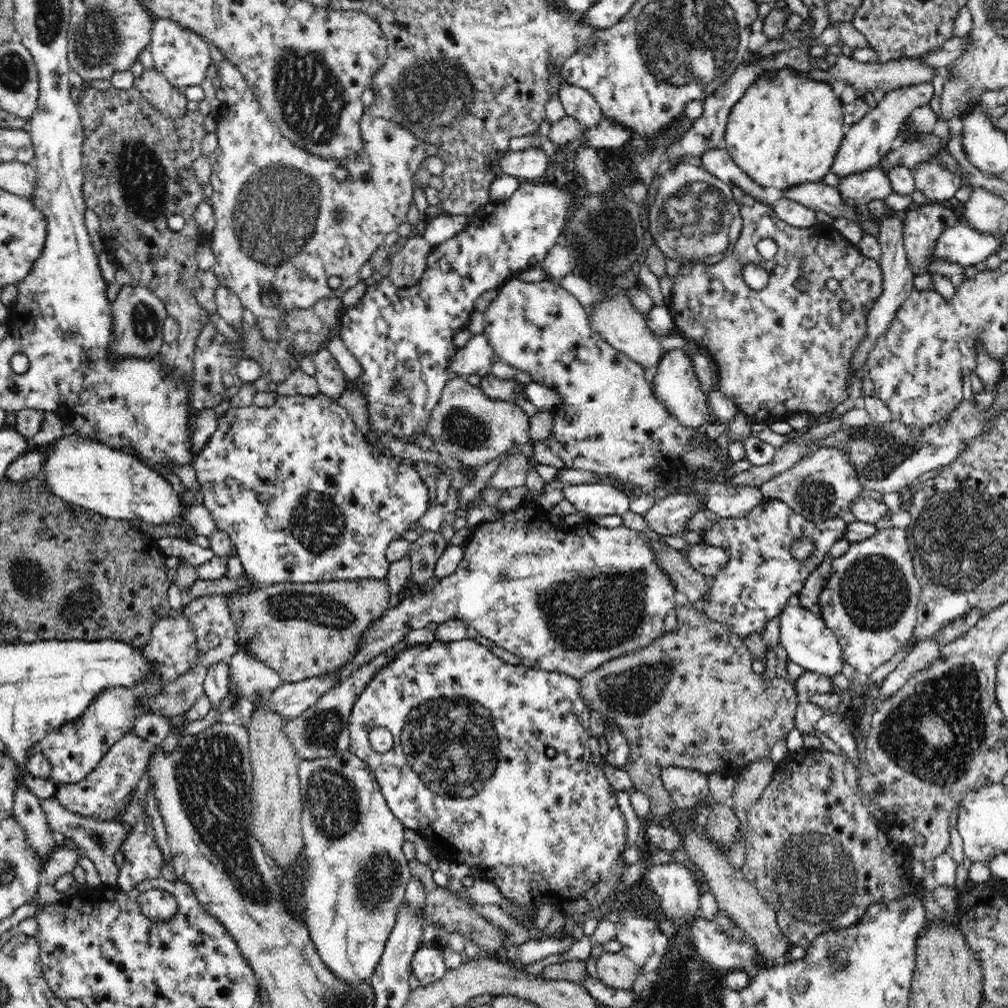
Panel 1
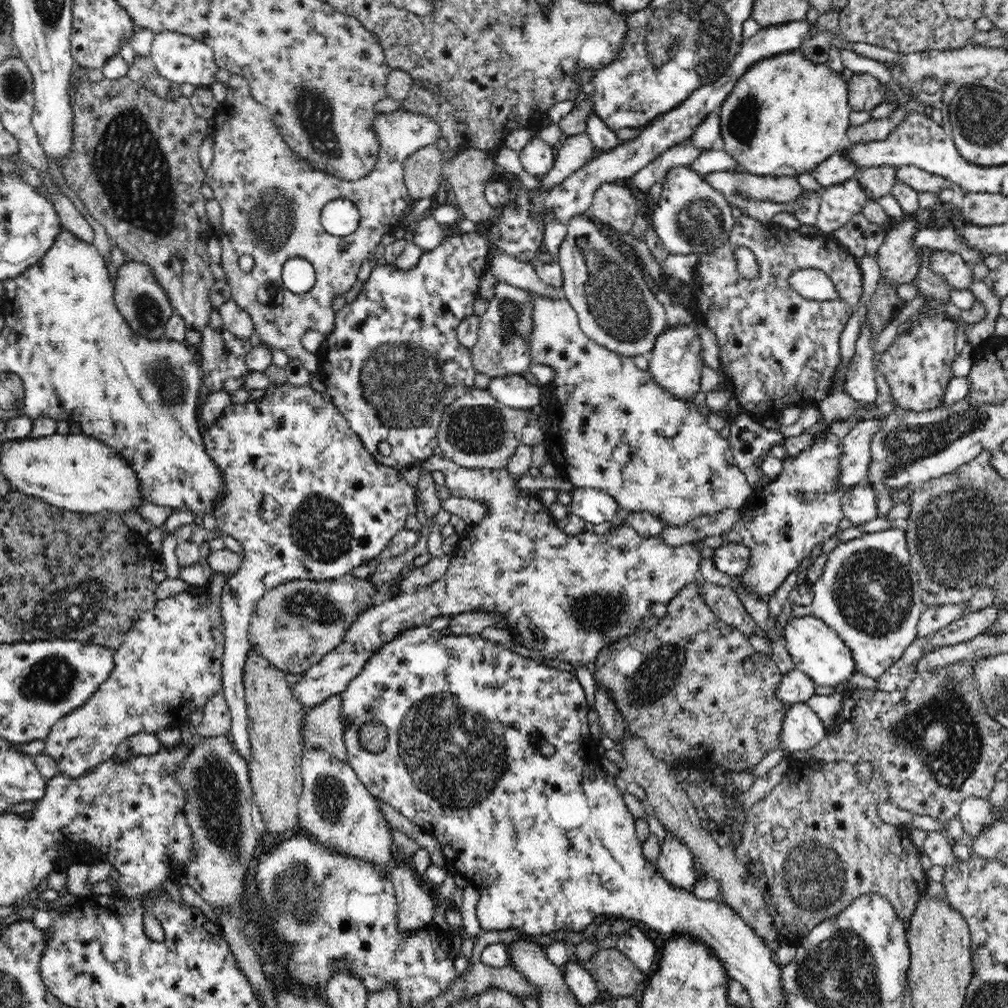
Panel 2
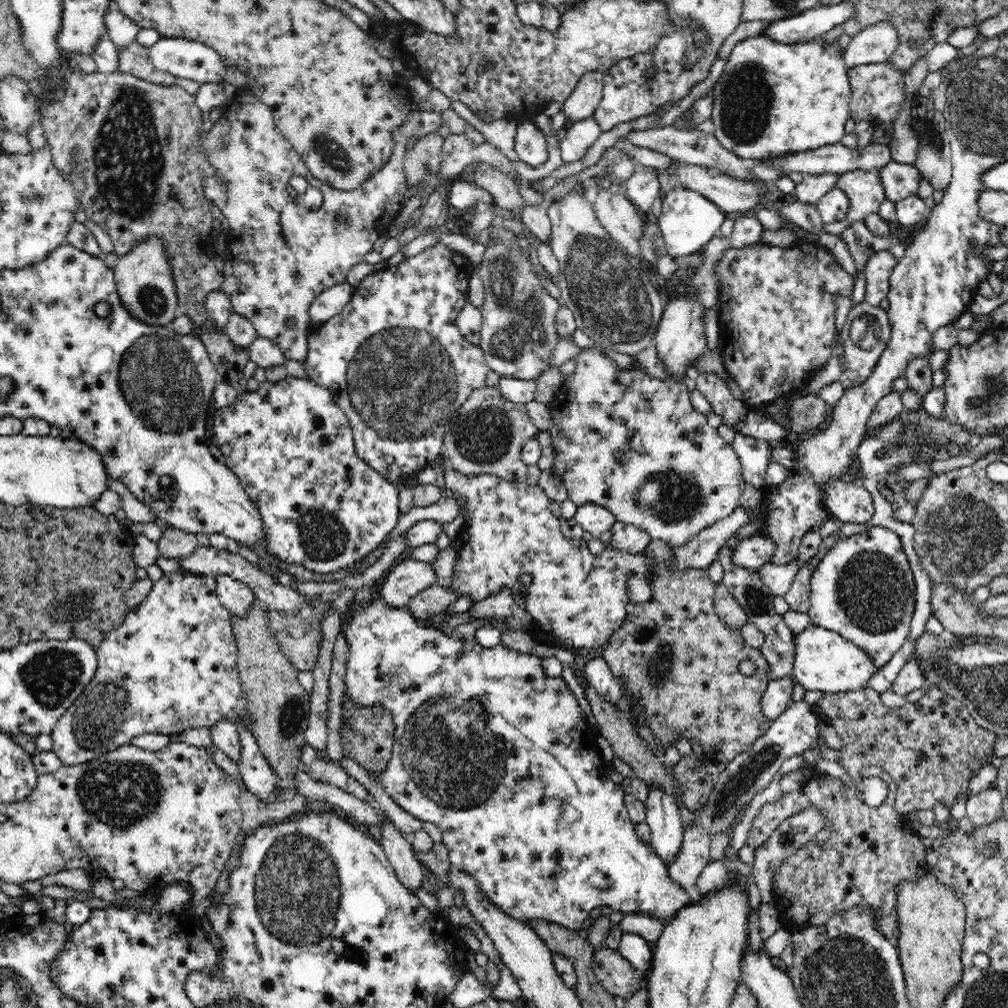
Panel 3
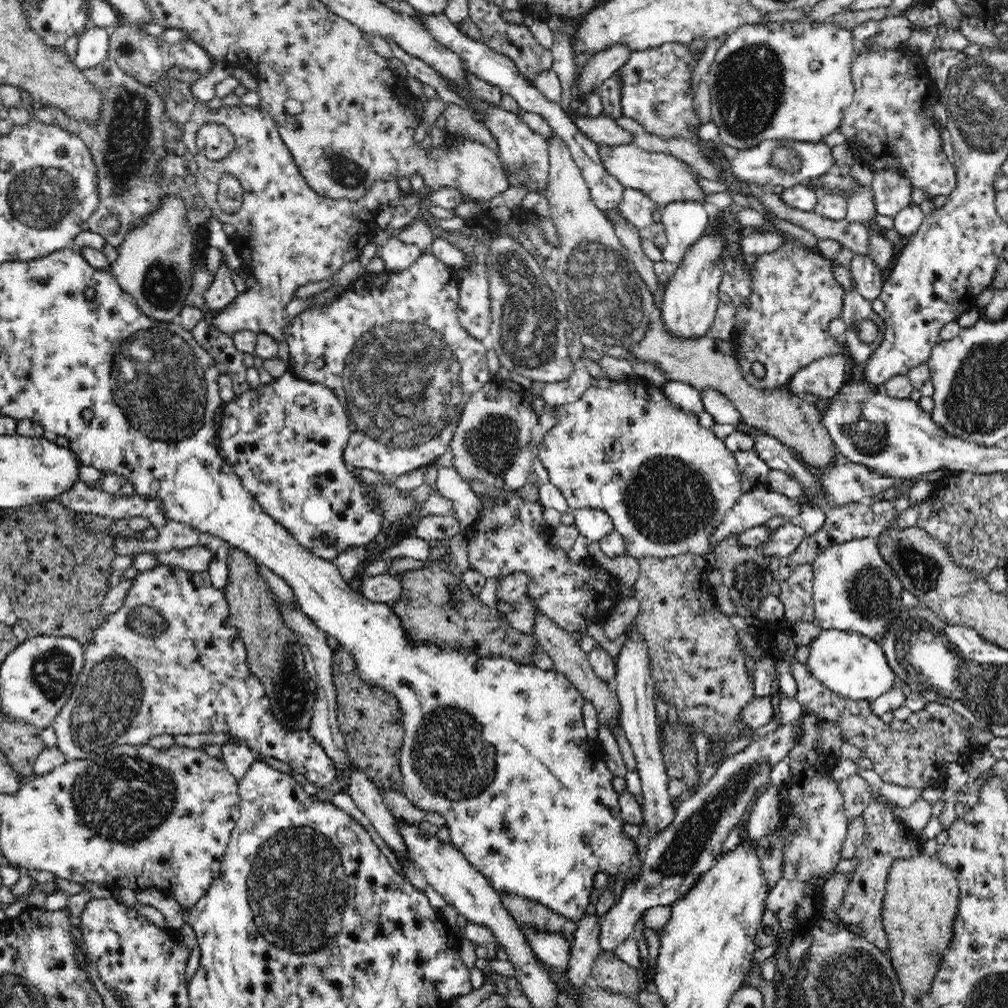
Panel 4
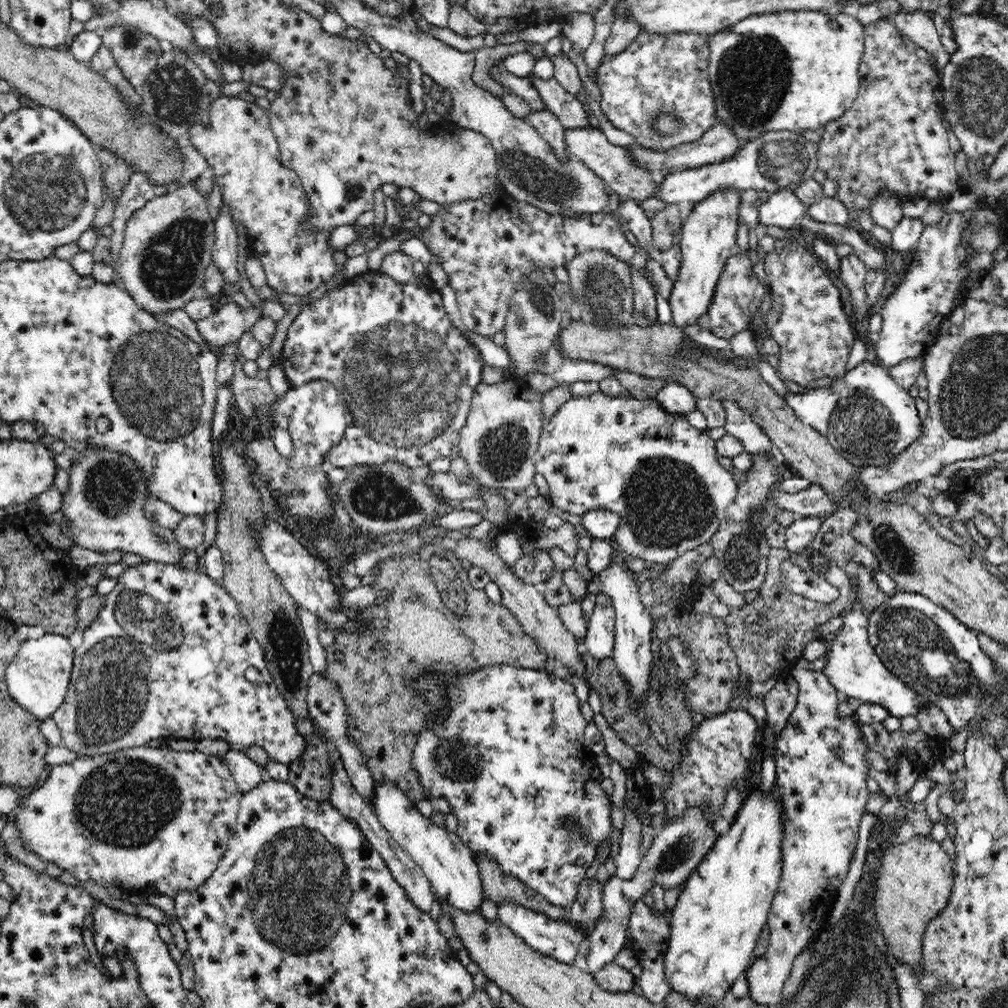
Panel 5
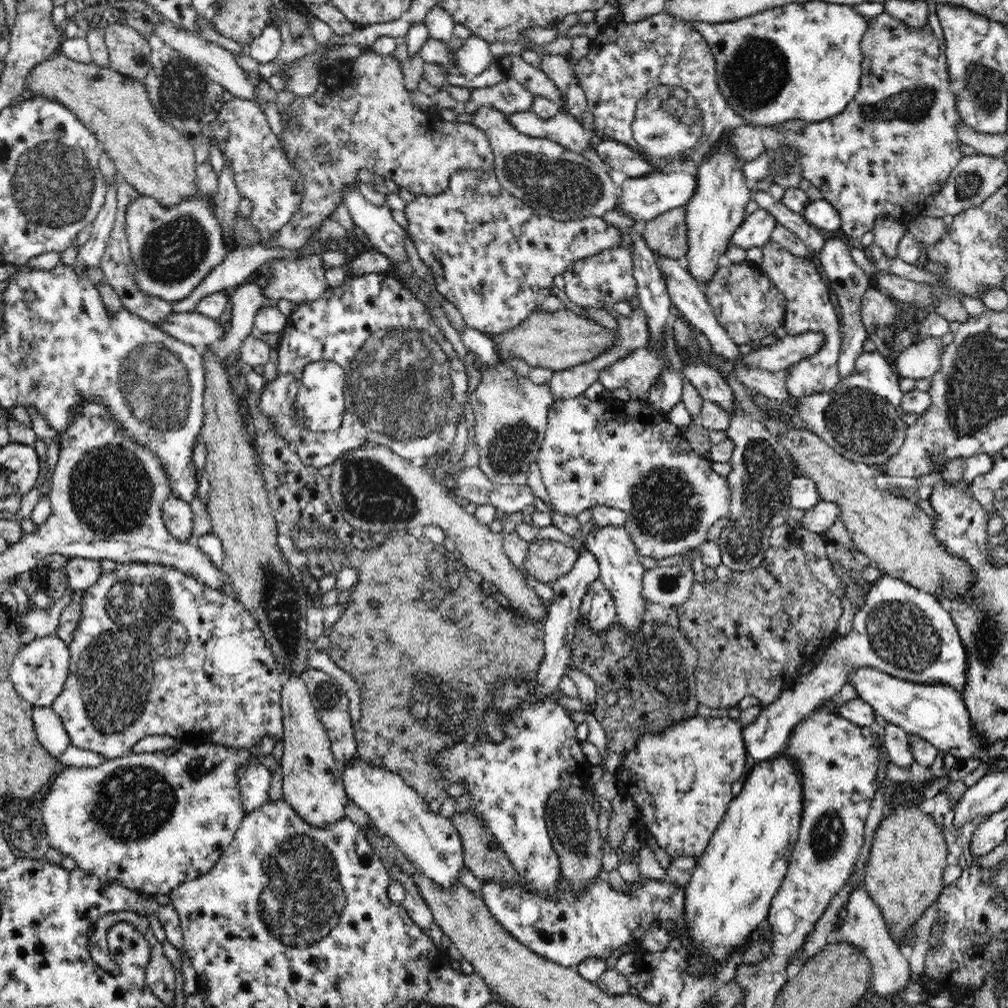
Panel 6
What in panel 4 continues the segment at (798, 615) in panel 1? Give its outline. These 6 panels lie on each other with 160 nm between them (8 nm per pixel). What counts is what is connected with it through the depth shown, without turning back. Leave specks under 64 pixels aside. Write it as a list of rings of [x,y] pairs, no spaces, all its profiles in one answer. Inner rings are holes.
[[[822,629],[821,633],[808,645],[808,658],[805,659],[806,672],[826,686],[832,693],[849,699],[874,700],[892,688],[896,673],[890,668],[883,648],[874,640],[860,633],[844,632],[838,629]]]

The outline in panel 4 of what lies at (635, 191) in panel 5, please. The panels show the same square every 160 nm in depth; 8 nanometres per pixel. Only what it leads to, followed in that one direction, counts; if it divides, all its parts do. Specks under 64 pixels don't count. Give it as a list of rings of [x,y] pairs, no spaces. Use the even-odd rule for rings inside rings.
[[[636,143],[612,146],[601,144],[597,149],[608,174],[616,177],[624,188],[638,189],[649,196],[656,205],[656,211],[662,212],[669,202],[678,202],[681,199],[703,203],[708,195],[700,189],[691,166],[671,154],[648,152]]]

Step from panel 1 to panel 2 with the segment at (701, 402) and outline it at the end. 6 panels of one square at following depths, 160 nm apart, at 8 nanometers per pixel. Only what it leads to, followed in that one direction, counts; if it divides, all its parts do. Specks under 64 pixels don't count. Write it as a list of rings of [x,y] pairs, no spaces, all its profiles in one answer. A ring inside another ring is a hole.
[[[680,324],[666,327],[655,342],[653,356],[649,361],[649,372],[660,388],[672,393],[676,400],[692,401],[692,396],[701,390],[702,347],[695,324]]]

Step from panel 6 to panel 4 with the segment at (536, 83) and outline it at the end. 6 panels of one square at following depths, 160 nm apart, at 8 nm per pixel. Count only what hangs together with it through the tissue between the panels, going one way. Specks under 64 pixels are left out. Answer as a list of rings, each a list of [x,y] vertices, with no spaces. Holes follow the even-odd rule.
[[[570,112],[569,117],[582,134],[585,134],[598,145],[612,146],[634,143],[633,136],[608,116],[604,117],[602,114],[595,117],[586,114],[582,116],[582,114]]]

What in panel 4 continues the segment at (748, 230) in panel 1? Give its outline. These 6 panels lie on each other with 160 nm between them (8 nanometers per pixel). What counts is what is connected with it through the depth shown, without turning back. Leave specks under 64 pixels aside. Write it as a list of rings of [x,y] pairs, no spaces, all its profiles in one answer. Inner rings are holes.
[[[786,236],[785,243],[772,252],[760,254],[755,261],[755,267],[750,269],[747,261],[744,268],[749,275],[749,296],[737,307],[730,342],[733,346],[733,356],[736,357],[737,368],[748,384],[754,389],[772,390],[786,388],[798,370],[806,368],[815,360],[830,356],[840,351],[840,339],[830,335],[828,324],[834,318],[839,318],[843,310],[843,288],[835,279],[831,266],[833,261],[814,252],[810,247]],[[760,362],[765,368],[763,378],[758,378],[752,371],[752,364]]]

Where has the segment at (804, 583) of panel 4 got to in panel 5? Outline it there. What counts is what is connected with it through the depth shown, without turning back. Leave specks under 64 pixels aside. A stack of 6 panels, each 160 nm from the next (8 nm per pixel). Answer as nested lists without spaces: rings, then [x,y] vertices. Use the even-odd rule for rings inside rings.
[[[772,548],[764,582],[757,590],[758,598],[740,608],[729,607],[729,614],[723,618],[732,650],[740,665],[740,681],[747,678],[751,683],[764,682],[772,674],[789,676],[790,666],[802,654],[805,646],[820,638],[816,628],[826,624],[836,616],[836,610],[840,610],[840,602],[826,604],[813,601],[784,587],[780,568],[791,556],[786,549]]]

